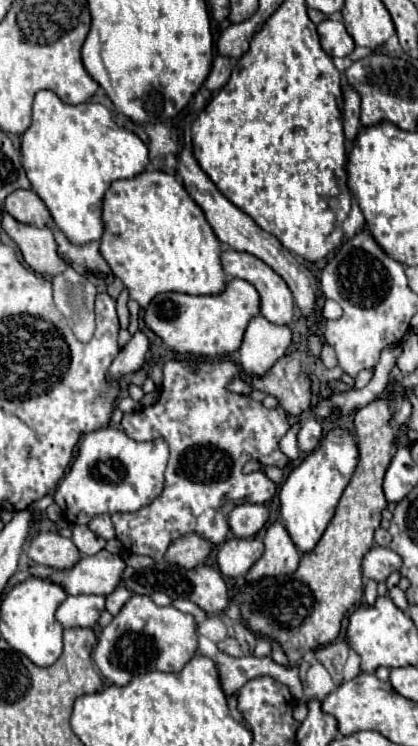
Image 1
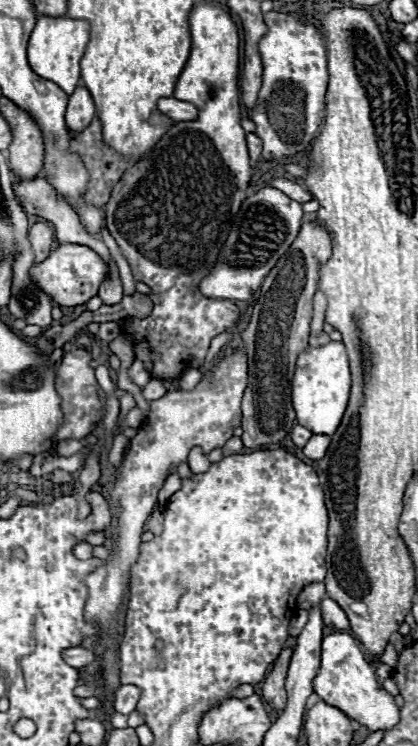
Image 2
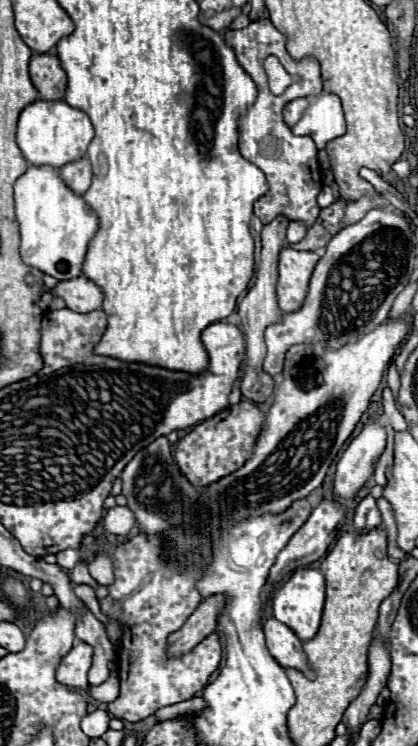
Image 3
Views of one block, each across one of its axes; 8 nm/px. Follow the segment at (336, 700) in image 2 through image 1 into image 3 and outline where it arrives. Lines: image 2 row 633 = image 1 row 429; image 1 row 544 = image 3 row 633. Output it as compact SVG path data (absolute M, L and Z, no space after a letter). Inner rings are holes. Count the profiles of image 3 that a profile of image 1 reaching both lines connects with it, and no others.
M298 568L274 594L272 594L272 610L274 618L288 624L300 640L310 640L316 636L324 606L324 574L312 568Z

